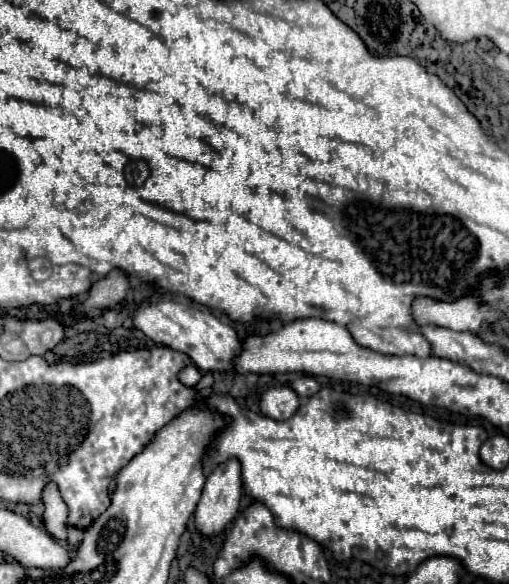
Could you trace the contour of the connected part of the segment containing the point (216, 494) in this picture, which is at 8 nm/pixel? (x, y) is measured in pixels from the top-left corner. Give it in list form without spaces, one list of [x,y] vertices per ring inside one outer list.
[[[228,460],[224,464],[216,464],[206,478],[206,484],[202,488],[202,498],[200,498],[200,502],[196,506],[196,512],[194,512],[196,532],[204,538],[220,536],[226,530],[226,526],[236,518],[240,498],[242,498],[242,480],[240,480],[238,460]]]

